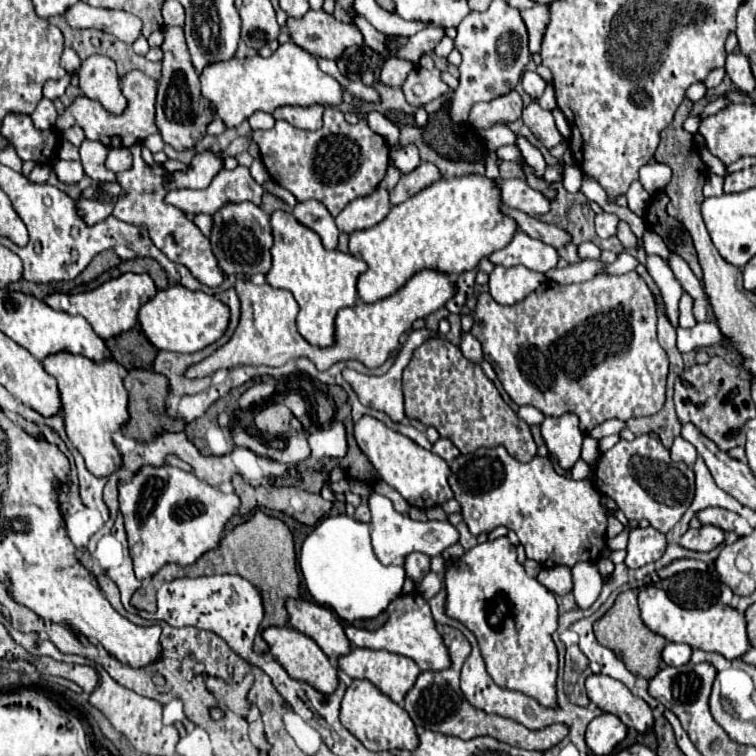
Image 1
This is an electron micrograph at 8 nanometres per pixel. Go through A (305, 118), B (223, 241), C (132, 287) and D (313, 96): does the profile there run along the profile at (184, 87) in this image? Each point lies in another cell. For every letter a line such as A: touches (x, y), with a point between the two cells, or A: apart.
A: apart
B: apart
C: apart
D: touches (206, 97)

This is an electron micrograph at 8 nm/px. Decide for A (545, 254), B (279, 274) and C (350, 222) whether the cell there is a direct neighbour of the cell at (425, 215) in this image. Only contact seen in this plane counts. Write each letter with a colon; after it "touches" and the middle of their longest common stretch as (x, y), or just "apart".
A: touches (505, 245)
B: touches (360, 274)
C: touches (374, 224)

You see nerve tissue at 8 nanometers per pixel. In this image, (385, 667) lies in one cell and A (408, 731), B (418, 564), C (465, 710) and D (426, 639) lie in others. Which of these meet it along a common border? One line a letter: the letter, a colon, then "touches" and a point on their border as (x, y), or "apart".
A: touches (379, 690)
B: apart
C: touches (410, 688)
D: touches (391, 652)

